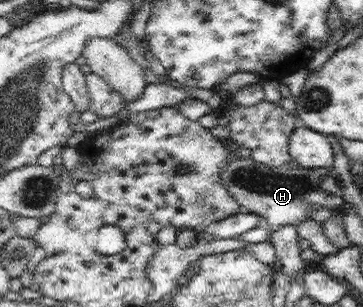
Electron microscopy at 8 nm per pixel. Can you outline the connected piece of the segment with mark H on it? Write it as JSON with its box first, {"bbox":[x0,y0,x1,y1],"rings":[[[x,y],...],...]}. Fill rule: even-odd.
{"bbox":[223,154,345,229],"rings":[[[233,154],[232,161],[225,169],[223,180],[235,195],[242,209],[246,212],[260,214],[273,228],[281,229],[282,226],[294,224],[299,226],[306,220],[315,216],[313,205],[337,208],[345,203],[343,197],[338,196],[328,186],[324,185],[324,179],[330,176],[330,169],[310,169],[300,165],[289,168],[287,172],[279,172],[275,167],[257,162],[253,156],[239,159],[238,154]]]}

